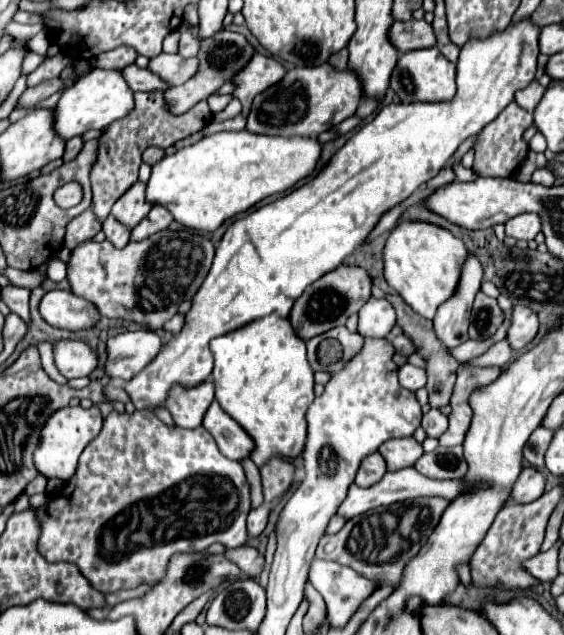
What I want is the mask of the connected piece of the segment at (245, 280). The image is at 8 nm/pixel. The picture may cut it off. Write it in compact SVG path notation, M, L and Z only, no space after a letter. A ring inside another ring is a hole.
M531 19L509 23L503 31L495 31L483 39L469 39L459 53L457 61L457 91L453 99L445 103L399 103L381 107L375 119L363 125L333 157L331 161L303 187L293 189L289 195L259 207L257 211L237 219L225 231L213 267L203 281L201 289L195 293L191 309L185 313L185 325L181 333L171 337L157 357L141 369L125 387L135 409L157 409L165 405L171 387L177 383L185 389L195 387L209 379L213 369L213 355L209 341L213 337L235 331L255 319L261 319L273 311L287 317L291 305L313 281L323 277L323 273L339 267L345 257L349 257L379 223L381 215L405 201L421 183L435 177L457 147L477 135L487 123L491 123L515 97L515 91L525 89L537 71L539 55L539 27Z

